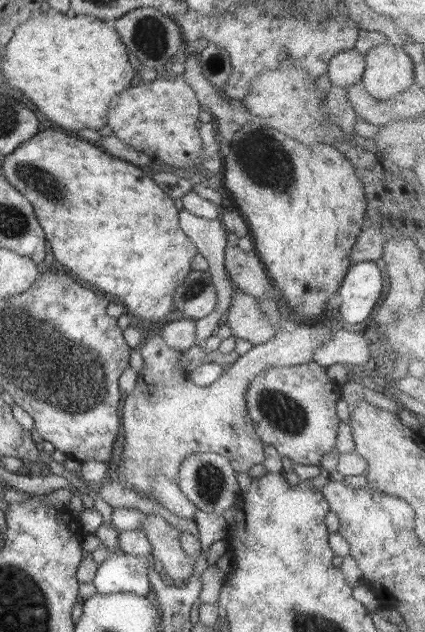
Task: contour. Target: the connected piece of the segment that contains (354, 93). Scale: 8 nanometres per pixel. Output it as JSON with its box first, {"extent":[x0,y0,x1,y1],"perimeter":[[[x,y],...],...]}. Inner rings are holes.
{"extent":[347,82,396,124],"perimeter":[[[360,82],[347,86],[347,100],[357,117],[361,117],[369,124],[385,124],[395,118],[396,98],[381,102],[373,99]]]}

